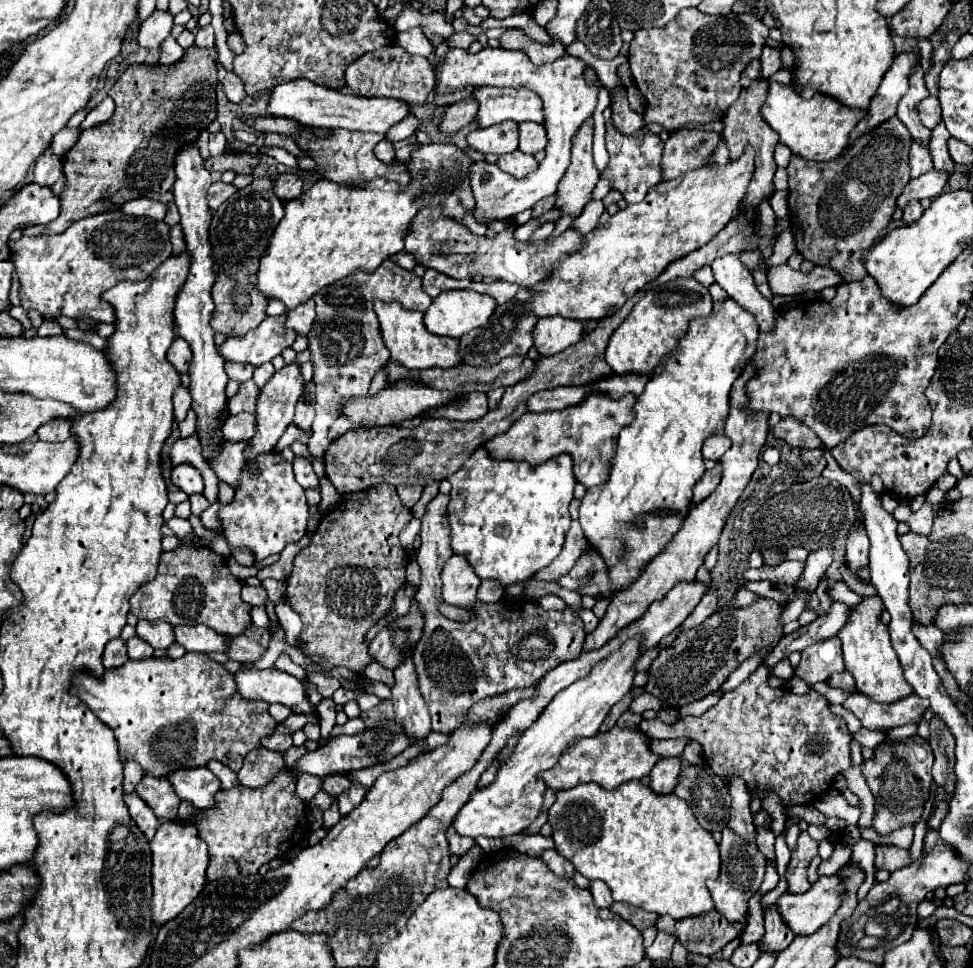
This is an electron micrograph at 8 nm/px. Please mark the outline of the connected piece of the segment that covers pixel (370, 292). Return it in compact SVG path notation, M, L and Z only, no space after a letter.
M387 258L375 272L349 274L317 292L313 300L317 304L317 318L307 338L311 362L315 366L313 380L317 386L317 416L313 420L313 436L307 442L307 448L313 458L323 458L331 442L327 428L341 416L337 414L337 410L341 410L341 402L345 402L345 398L361 398L361 394L367 394L371 378L389 358L389 348L381 338L373 302L399 302L405 310L425 312L431 304L431 298L423 292L419 276L397 268Z

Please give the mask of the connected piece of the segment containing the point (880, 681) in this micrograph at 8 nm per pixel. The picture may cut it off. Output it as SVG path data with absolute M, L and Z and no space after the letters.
M865 596L857 606L849 612L849 622L839 630L837 638L843 642L843 658L845 668L853 674L857 682L857 690L873 698L875 702L895 702L911 694L911 686L903 678L903 670L899 658L891 646L887 624L881 622L883 602L879 596Z

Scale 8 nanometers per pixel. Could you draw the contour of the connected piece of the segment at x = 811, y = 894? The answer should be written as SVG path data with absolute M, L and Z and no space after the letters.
M837 872L831 876L819 876L817 884L813 884L805 894L783 894L777 908L797 936L809 936L835 914L843 896L845 884L843 876Z

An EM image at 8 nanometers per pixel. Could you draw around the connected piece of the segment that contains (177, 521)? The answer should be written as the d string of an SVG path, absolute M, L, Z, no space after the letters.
M175 516L167 521L167 525L179 539L184 538L187 534L192 532L192 527L188 520Z

